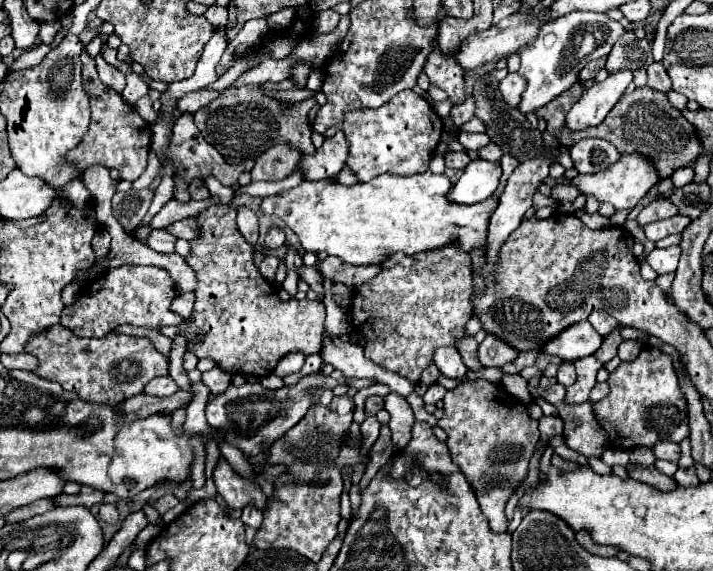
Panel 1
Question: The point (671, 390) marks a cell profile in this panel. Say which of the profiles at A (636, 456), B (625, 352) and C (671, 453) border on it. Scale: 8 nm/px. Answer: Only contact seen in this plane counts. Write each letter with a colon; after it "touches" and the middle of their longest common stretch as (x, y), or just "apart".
A: touches (639, 446)
B: touches (636, 357)
C: touches (665, 440)

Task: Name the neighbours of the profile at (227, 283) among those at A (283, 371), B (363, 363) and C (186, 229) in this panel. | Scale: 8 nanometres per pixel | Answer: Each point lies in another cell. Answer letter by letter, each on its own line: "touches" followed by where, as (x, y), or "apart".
A: touches (287, 354)
B: touches (322, 344)
C: touches (200, 230)

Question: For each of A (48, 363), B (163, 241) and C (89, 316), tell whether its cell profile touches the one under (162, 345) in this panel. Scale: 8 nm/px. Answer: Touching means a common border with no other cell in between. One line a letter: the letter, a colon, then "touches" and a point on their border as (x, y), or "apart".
A: touches (148, 338)
B: apart
C: touches (137, 327)

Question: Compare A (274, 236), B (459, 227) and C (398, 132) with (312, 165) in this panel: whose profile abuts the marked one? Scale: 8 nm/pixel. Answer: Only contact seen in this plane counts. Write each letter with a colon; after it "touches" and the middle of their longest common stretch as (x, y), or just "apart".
A: apart
B: touches (317, 180)
C: touches (347, 143)

